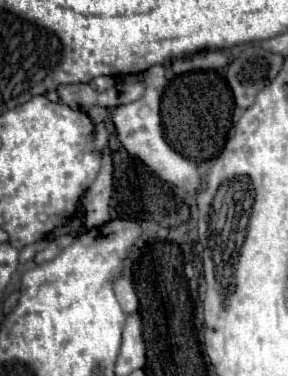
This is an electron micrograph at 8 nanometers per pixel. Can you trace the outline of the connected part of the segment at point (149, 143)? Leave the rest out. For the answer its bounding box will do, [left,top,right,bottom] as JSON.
[89,65,203,195]

